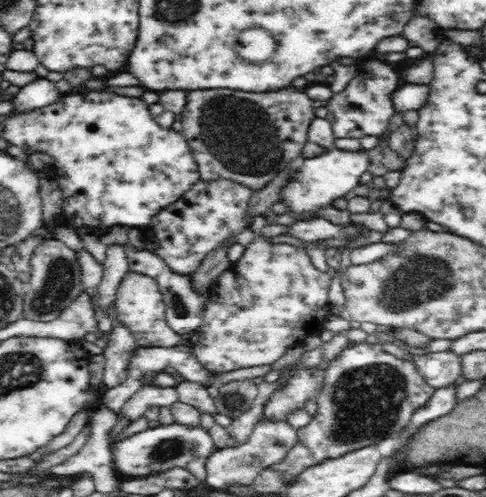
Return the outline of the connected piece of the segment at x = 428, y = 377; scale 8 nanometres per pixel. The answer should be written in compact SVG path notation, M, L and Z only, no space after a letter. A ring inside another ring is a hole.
M442 351L442 352L433 352L433 353L424 353L422 355L413 355L410 359L404 359L410 361L413 365L416 366L416 371L423 376L426 384L439 389L442 387L447 387L451 385L458 376L460 376L460 370L462 370L462 365L460 365L460 358L452 351Z

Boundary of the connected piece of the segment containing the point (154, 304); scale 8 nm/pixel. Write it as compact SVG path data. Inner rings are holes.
M133 270L126 272L116 288L114 309L117 311L117 316L114 321L130 329L130 333L139 347L170 348L180 345L180 335L166 323L165 304L158 288L156 279Z

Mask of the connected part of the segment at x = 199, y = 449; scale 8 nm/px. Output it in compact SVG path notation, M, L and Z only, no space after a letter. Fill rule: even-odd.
M173 423L150 427L116 440L116 442L112 441L109 450L112 453L114 468L123 479L145 477L174 467L182 467L188 469L196 478L204 480L204 476L206 476L204 462L216 448L210 434L201 426L186 427Z

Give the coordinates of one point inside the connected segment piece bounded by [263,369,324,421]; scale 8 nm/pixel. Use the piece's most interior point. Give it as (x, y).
(304, 383)

